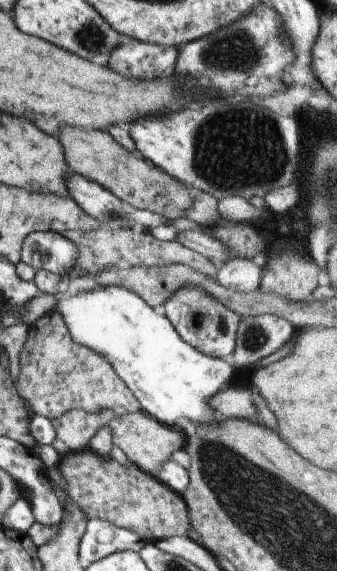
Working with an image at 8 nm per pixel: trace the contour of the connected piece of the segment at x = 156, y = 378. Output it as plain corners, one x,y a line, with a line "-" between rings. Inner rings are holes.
100,286
100,289
91,289
87,291
78,291
74,293
72,296
56,300
56,306
52,308
52,313
60,314
60,318
62,318
62,322
64,322
64,326
68,328
68,334
70,334
70,338
72,338
72,342
76,342
76,344
80,344
80,346
84,346
84,348
88,348
88,350
92,350
92,352
96,352
96,354
100,354
102,358
106,358
106,362
112,366
112,370
116,372
116,376
126,384
128,390
134,395
134,398
139,402
139,406
144,413
148,413
156,422
161,422
162,424
166,424
166,426
171,426
176,428
174,425
178,420
188,420
188,422
192,422
195,426
218,426
220,422
222,422
222,416
216,418
216,412
210,408
210,404
208,404
208,400
216,394
216,392
220,392
222,388
229,387
232,383
233,378
236,375
236,370
230,364
228,359
219,359
214,358
205,354
202,354
199,350
192,348
189,344
186,344
179,336
176,334
176,330
170,321
166,318
165,314
156,314
151,306
148,306
138,294
134,294
130,292
130,290
126,290
126,288
122,288
122,286

